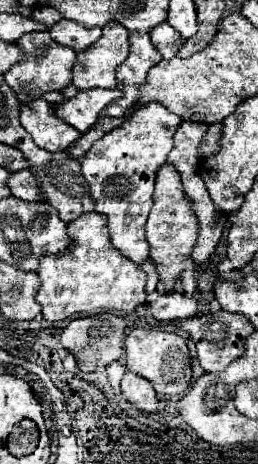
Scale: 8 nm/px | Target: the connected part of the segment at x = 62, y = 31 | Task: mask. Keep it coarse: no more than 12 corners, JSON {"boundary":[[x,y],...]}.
{"boundary":[[63,18],[49,28],[55,42],[83,52],[101,38],[85,28]]}

